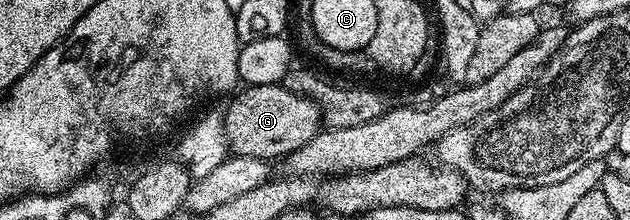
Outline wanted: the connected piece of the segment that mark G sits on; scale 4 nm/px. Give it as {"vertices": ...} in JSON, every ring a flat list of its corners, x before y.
{"vertices":[[281,82,245,86,233,98,229,109,224,109,223,123,225,140,229,144,230,153,234,156,273,162,276,161,276,156,290,156,292,152,299,150,299,146,311,142,311,138,315,138,315,134,323,127,321,109,315,101,300,96,298,92,287,90]]}

